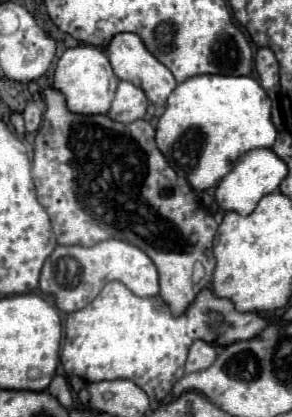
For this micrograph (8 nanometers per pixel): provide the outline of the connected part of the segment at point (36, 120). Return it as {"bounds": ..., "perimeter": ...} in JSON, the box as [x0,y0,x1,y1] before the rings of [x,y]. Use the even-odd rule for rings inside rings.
{"bounds":[23,102,43,132],"perimeter":[[[27,102],[25,110],[23,110],[23,118],[25,118],[25,130],[27,132],[37,132],[39,126],[41,126],[43,110],[35,102]]]}

